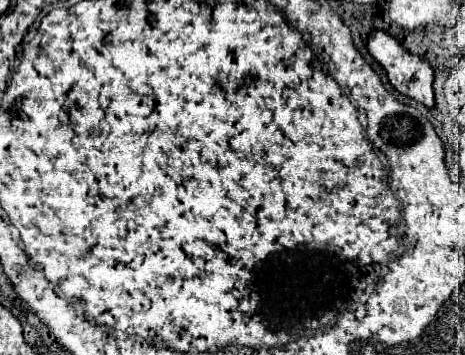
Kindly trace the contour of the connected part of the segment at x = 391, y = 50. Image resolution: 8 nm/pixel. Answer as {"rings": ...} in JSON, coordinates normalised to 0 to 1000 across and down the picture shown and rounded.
{"rings":[[[804,85],[796,90],[791,101],[791,146],[826,186],[830,208],[834,208],[834,225],[839,237],[860,259],[860,265],[873,265],[908,293],[916,293],[920,304],[933,299],[933,259],[929,259],[929,186],[925,180],[912,180],[912,169],[886,146],[877,146],[847,101],[839,101],[834,90],[826,85]]]}

